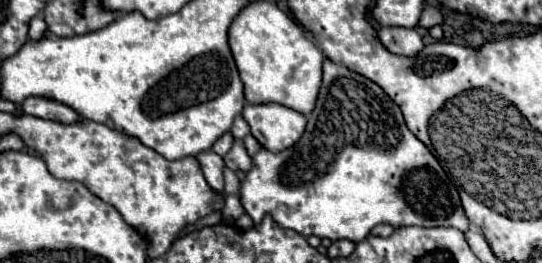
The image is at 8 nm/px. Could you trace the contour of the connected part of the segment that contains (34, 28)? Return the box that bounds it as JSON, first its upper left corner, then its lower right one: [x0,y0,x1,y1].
[29,16,47,40]

